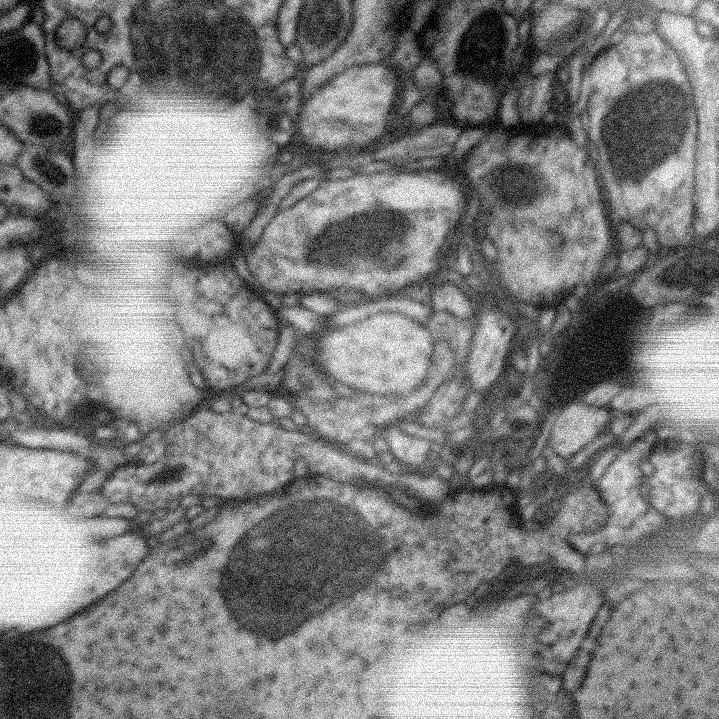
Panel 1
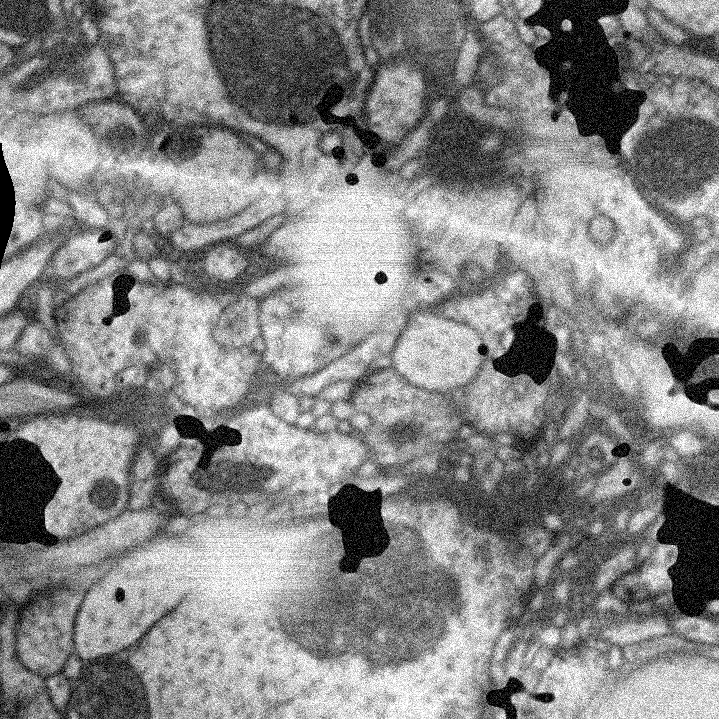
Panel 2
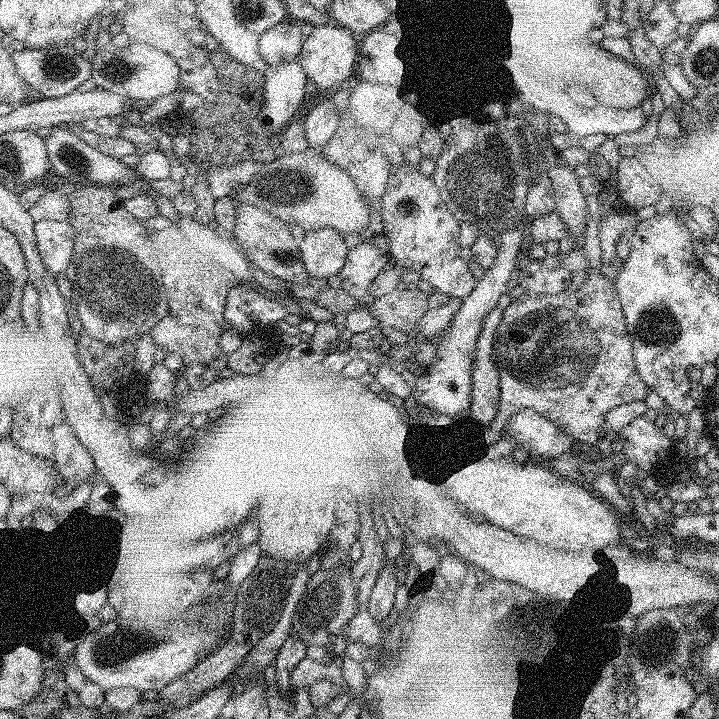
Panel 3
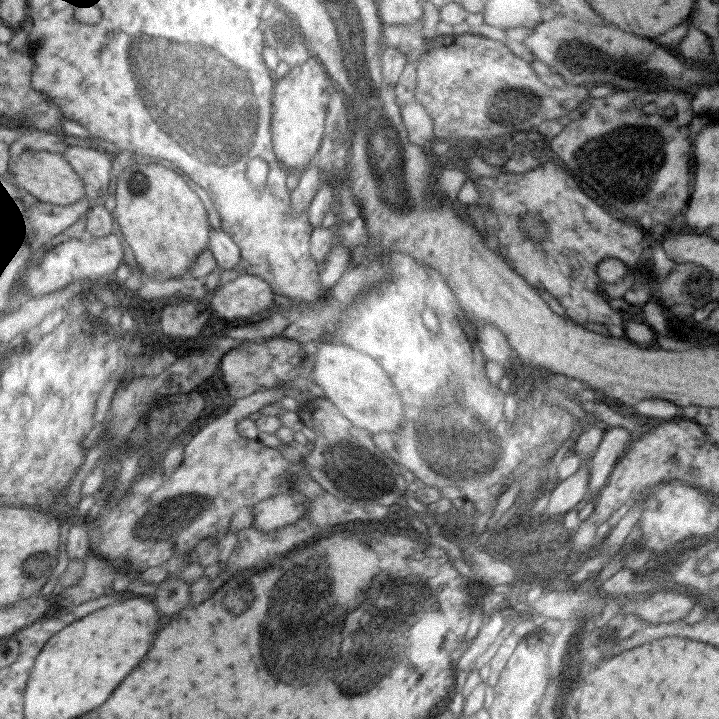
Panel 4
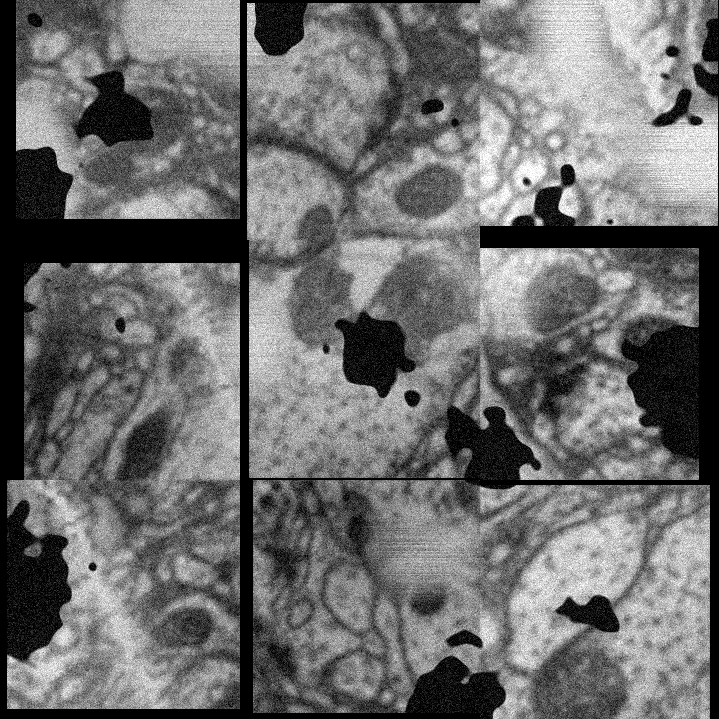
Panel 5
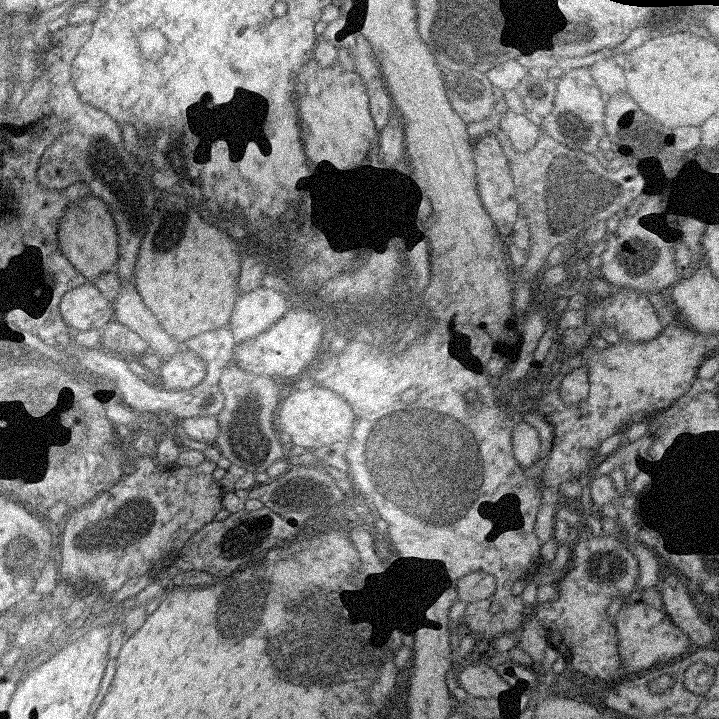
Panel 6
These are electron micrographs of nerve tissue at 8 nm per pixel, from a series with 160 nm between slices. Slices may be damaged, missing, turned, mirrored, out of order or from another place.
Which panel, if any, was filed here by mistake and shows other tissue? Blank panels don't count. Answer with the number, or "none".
3

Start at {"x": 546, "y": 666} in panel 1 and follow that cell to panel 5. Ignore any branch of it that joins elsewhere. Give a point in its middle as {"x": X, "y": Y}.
{"x": 90, "y": 434}

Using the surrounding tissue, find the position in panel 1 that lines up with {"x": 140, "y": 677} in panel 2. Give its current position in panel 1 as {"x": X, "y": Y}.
{"x": 63, "y": 659}

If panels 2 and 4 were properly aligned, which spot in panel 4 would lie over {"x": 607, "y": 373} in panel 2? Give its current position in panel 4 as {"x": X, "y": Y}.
{"x": 562, "y": 371}

